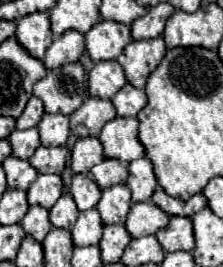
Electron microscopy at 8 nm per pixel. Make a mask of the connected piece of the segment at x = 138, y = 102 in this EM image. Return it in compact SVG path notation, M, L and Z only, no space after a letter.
M126 84L122 90L118 90L112 98L116 112L120 116L136 116L148 102L146 92L140 88L134 88L132 84Z

